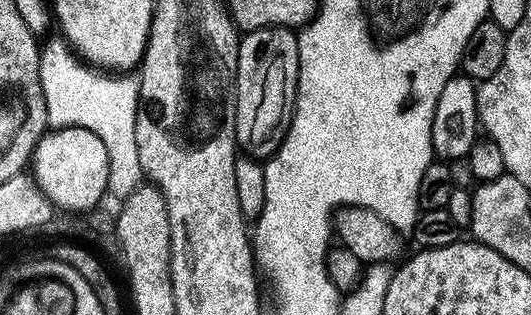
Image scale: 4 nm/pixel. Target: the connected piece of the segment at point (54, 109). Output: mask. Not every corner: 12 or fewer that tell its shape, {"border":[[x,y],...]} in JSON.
{"border":[[59,36],[39,53],[52,129],[105,146],[107,191],[142,183],[136,112],[121,82],[91,78]]}

